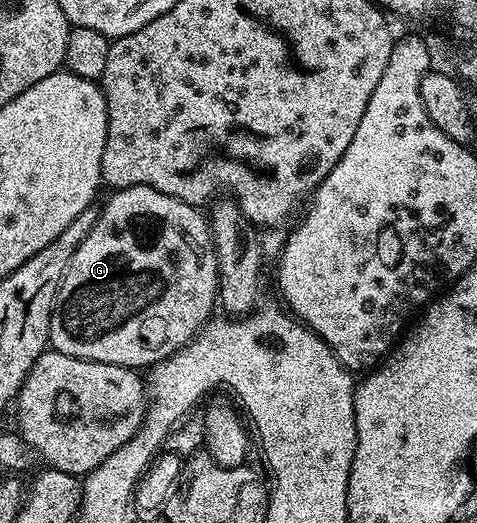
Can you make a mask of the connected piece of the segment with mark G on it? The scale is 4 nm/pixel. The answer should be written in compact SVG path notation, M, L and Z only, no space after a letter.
M133 186L132 188L120 188L110 193L107 205L100 207L99 217L91 232L77 246L73 258L69 262L67 272L59 287L59 293L55 299L55 308L51 311L51 339L50 347L61 354L69 354L73 358L92 360L93 362L105 362L113 366L125 366L136 370L146 370L151 365L169 358L177 349L184 346L203 329L203 325L212 319L217 308L219 295L219 267L217 266L217 254L211 237L211 226L206 215L203 216L198 207L186 204L169 194L161 194L149 186Z

